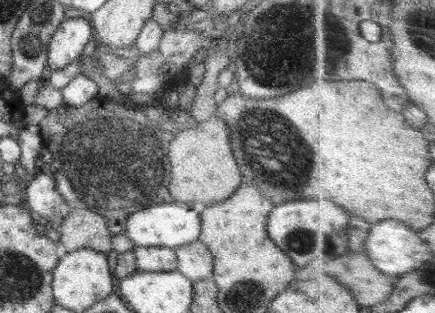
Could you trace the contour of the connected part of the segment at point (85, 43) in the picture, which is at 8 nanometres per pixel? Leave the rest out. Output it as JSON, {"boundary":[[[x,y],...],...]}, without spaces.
{"boundary":[[[65,17],[53,34],[47,55],[47,65],[51,71],[63,69],[65,65],[81,60],[90,51],[95,33],[92,23],[86,18]]]}

